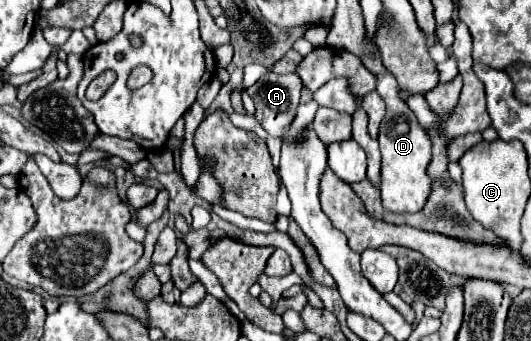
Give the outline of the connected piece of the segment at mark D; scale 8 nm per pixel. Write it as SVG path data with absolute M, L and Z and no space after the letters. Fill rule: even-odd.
M380 57L374 61L362 59L362 63L376 73L378 87L376 91L386 101L386 117L380 123L380 153L382 153L382 169L380 169L380 193L382 205L394 213L416 213L424 207L430 195L430 179L426 175L426 167L430 163L430 139L428 133L420 127L416 115L408 109L408 105L398 95L396 79L384 69Z

